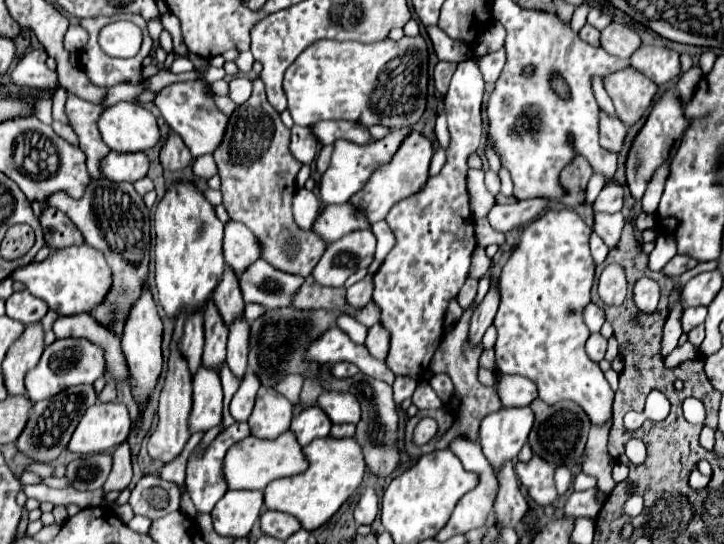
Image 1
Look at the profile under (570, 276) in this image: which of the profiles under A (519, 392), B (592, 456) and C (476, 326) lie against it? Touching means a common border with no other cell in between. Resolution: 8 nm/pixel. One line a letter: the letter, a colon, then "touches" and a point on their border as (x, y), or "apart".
A: touches (525, 377)
B: touches (598, 425)
C: touches (500, 302)

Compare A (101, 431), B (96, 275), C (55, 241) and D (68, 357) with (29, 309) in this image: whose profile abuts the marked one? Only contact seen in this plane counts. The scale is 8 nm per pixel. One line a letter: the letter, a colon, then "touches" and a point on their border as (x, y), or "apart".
A: apart
B: touches (38, 297)
C: apart
D: apart

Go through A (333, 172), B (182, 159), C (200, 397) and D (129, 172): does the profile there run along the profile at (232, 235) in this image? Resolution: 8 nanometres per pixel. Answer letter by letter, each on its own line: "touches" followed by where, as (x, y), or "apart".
A: apart
B: apart
C: apart
D: apart

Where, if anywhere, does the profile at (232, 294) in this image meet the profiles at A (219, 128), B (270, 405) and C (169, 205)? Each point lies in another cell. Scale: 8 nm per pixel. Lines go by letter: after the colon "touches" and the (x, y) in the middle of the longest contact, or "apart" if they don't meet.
A: apart
B: apart
C: touches (219, 279)

